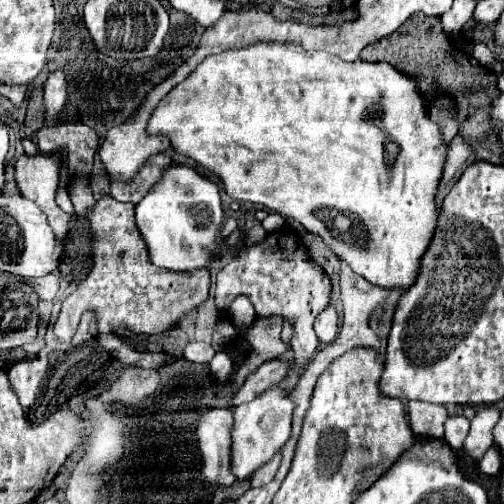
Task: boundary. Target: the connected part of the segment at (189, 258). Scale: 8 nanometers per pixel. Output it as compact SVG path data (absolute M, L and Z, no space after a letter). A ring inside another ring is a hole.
M170 164L158 184L136 206L136 224L148 244L150 260L166 270L196 270L214 262L214 238L222 226L220 190L196 170Z

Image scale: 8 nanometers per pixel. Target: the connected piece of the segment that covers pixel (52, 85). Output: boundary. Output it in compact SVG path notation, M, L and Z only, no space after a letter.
M64 70L50 72L44 84L44 102L46 102L46 126L54 126L58 122L58 112L66 102L66 88L68 80Z

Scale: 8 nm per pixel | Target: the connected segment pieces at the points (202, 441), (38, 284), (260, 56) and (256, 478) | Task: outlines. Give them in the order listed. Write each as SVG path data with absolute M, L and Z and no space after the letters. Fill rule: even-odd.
M214 408L206 410L200 416L200 422L196 426L196 436L198 436L198 448L202 454L202 478L210 484L218 486L230 486L236 476L230 470L230 450L232 450L232 430L234 424L234 412L230 408Z
M34 280L32 286L40 294L42 300L54 300L54 296L58 292L58 280Z
M252 44L248 48L238 48L238 50L226 50L214 56L208 56L194 72L190 78L186 78L182 84L178 84L154 110L150 124L148 124L150 134L164 134L172 140L172 146L202 164L206 170L216 174L224 182L224 190L232 200L246 200L260 204L268 210L274 210L282 216L294 218L300 222L308 232L318 234L330 250L344 260L356 274L372 282L374 286L380 288L400 288L406 292L416 276L420 274L420 264L422 264L422 254L428 250L430 240L436 230L438 216L442 212L442 206L436 202L436 192L438 184L442 180L444 172L444 162L448 156L448 144L444 144L444 138L440 134L440 128L434 120L428 118L428 112L424 108L424 98L420 94L418 82L412 76L406 76L398 68L394 68L388 62L344 62L342 58L328 54L324 50L304 50L300 44ZM348 216L352 220L358 220L362 224L364 236L358 236L358 240L348 240L346 232L340 232L334 222L336 218Z
M276 454L268 464L264 464L262 468L258 468L258 470L252 474L252 478L250 478L252 486L258 488L258 486L264 486L264 484L268 484L270 480L274 480L274 476L276 476L276 472L278 472L278 468L280 468L280 460L282 460L282 456Z

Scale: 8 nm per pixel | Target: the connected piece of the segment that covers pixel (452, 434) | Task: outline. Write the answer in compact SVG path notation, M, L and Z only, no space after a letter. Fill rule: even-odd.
M448 416L448 420L444 422L444 428L446 428L444 440L450 444L450 448L454 448L454 450L462 448L464 438L468 436L470 422L464 416Z

